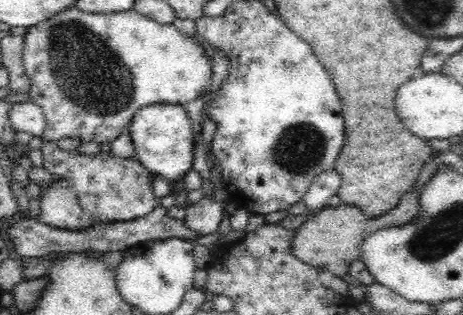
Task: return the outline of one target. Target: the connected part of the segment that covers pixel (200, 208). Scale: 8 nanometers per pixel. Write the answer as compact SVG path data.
M201 198L186 209L183 219L187 227L201 235L215 233L224 217L223 203L213 198Z

